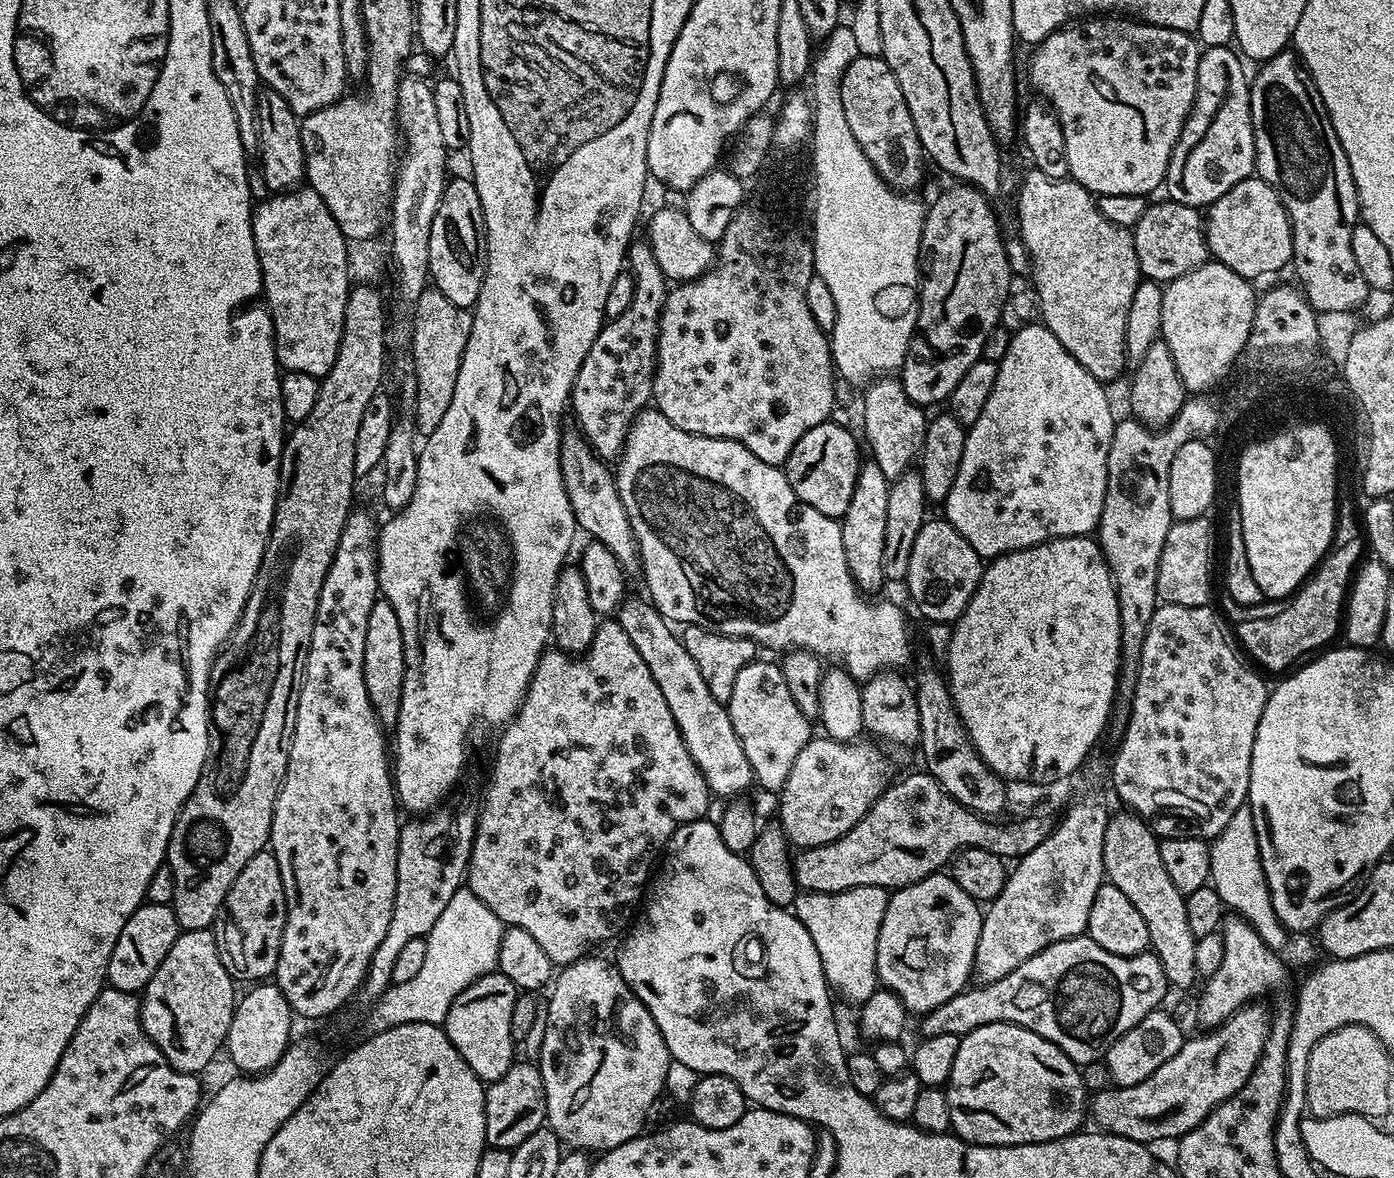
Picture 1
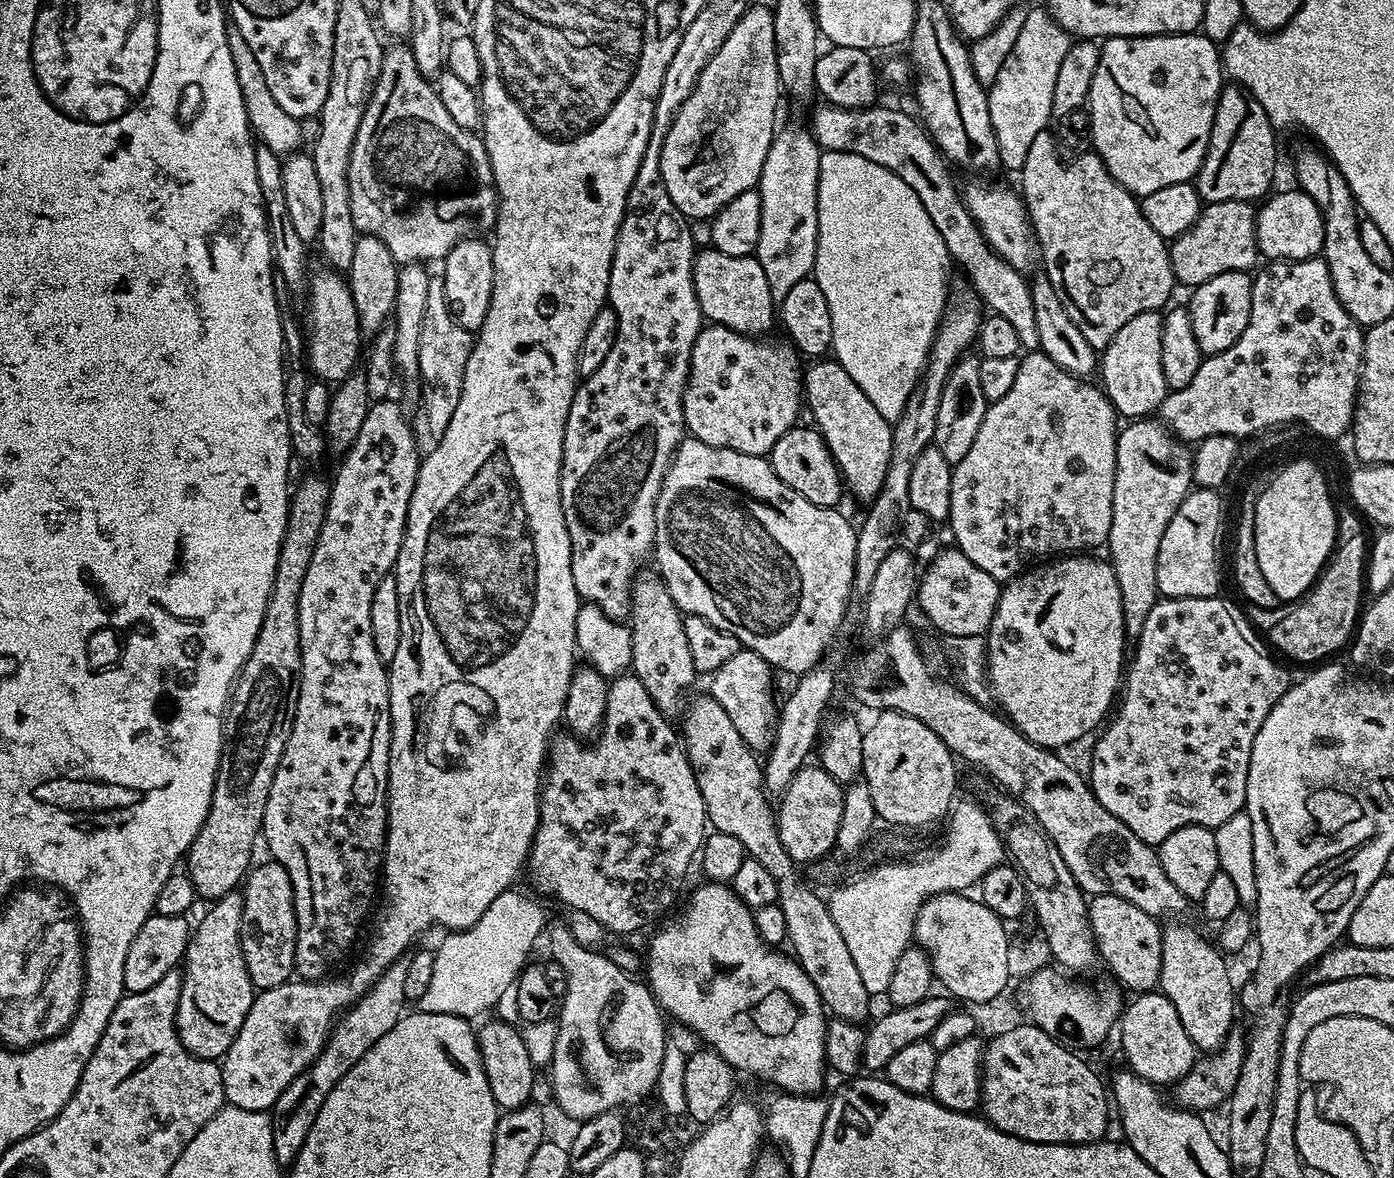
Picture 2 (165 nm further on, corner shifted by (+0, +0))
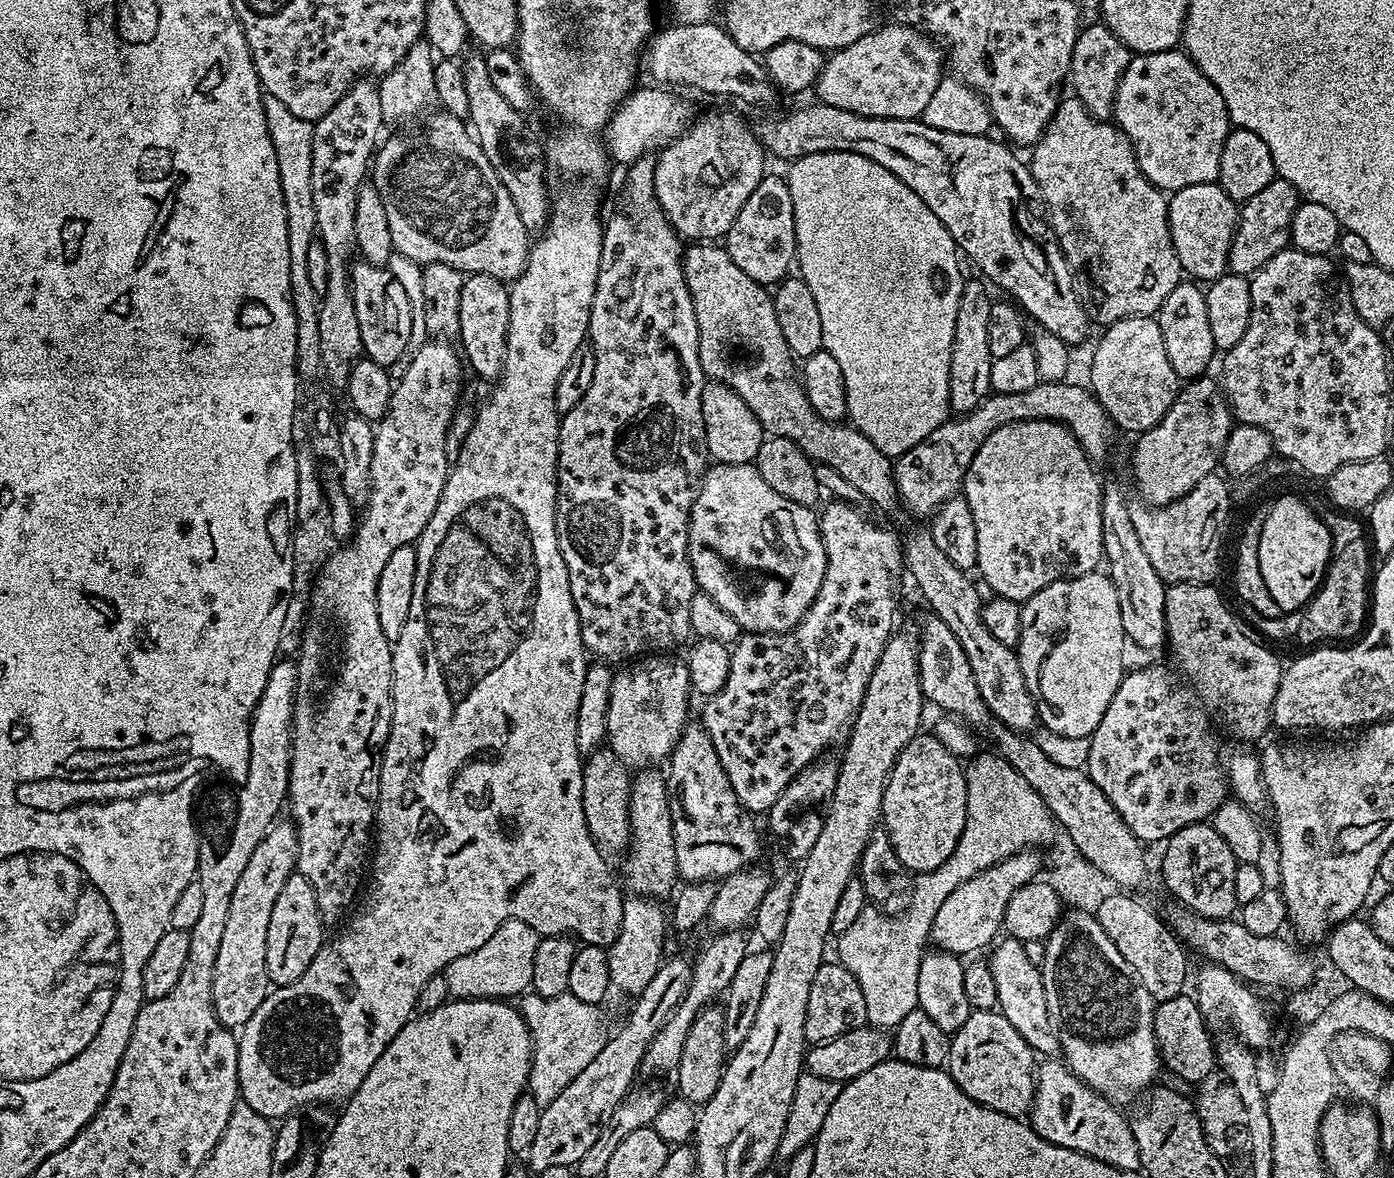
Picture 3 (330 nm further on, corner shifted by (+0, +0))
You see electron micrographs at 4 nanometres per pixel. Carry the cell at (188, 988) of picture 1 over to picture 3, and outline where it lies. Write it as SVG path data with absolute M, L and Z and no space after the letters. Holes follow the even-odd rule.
M273 823L262 842L252 848L246 870L242 870L238 886L234 886L234 894L230 894L230 914L226 914L226 930L222 933L222 946L218 946L218 962L214 962L212 1005L224 1027L233 1030L243 1028L270 991L266 970L266 933L270 930L270 913L282 886L286 886L286 878L296 871L298 858L296 825L280 823Z

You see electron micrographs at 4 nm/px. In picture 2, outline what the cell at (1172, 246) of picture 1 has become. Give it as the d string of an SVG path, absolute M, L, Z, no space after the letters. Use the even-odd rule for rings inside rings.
M1249 201L1205 203L1200 209L1199 218L1167 245L1168 262L1175 283L1195 286L1204 284L1218 274L1255 269L1258 261L1255 233L1256 214Z

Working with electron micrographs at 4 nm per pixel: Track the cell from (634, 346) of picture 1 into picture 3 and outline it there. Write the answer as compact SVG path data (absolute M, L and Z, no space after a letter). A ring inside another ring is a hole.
M645 154L641 160L635 160L633 164L627 165L626 172L628 172L628 177L625 178L624 185L620 188L620 197L616 200L616 213L614 213L609 220L607 217L606 223L604 224L602 254L598 262L598 282L596 283L594 298L590 306L590 322L588 323L588 334L586 337L587 343L591 344L594 350L594 378L591 380L588 389L586 389L586 394L582 398L582 402L578 402L578 406L574 406L574 410L563 413L560 421L560 449L558 450L558 462L556 463L556 533L558 534L558 546L562 550L562 558L566 562L566 570L570 578L570 594L574 598L574 606L576 607L576 613L580 619L582 642L584 643L585 649L587 649L591 655L592 652L596 655L593 657L599 658L604 662L628 660L631 656L641 655L640 657L643 657L645 654L664 654L672 650L668 648L674 647L675 644L682 643L684 639L687 641L692 632L692 627L690 626L690 598L694 598L694 594L698 591L694 572L688 561L688 515L692 509L692 503L696 501L697 487L706 471L706 465L710 460L708 445L704 443L704 419L702 418L702 390L706 383L706 377L700 365L700 355L698 354L698 318L694 314L694 302L690 298L690 290L686 286L686 278L684 277L682 237L680 233L673 228L671 222L668 220L668 216L660 209L660 203L656 200L656 191L654 190L655 169L656 156L652 154Z

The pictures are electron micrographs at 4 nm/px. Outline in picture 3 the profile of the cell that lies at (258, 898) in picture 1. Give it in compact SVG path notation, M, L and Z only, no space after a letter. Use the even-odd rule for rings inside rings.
M293 872L290 878L286 878L286 886L282 886L274 901L274 910L270 913L270 930L266 933L266 970L273 985L293 984L302 978L302 974L306 974L306 966L314 962L318 950L326 943L324 928L326 921L320 917L314 886L306 882L302 873Z

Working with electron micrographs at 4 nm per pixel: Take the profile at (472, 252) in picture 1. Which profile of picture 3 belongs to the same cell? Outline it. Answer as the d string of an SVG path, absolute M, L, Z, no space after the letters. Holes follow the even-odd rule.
M474 272L464 277L462 298L458 302L458 322L460 323L459 347L463 359L487 382L499 380L504 370L506 354L506 334L510 322L509 285L485 272Z

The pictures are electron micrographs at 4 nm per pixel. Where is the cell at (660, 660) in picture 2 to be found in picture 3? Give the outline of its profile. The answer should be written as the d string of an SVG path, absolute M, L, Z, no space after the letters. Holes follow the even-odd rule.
M689 722L685 724L678 742L672 748L672 755L666 761L666 783L668 785L668 805L672 815L674 830L674 858L677 873L688 882L716 882L721 878L745 871L755 865L760 856L760 836L756 833L753 813L742 806L738 794L734 794L734 786L730 786L730 778L726 778L726 770L722 770L722 762L718 762L718 752L710 742L710 734L706 734L703 723Z

